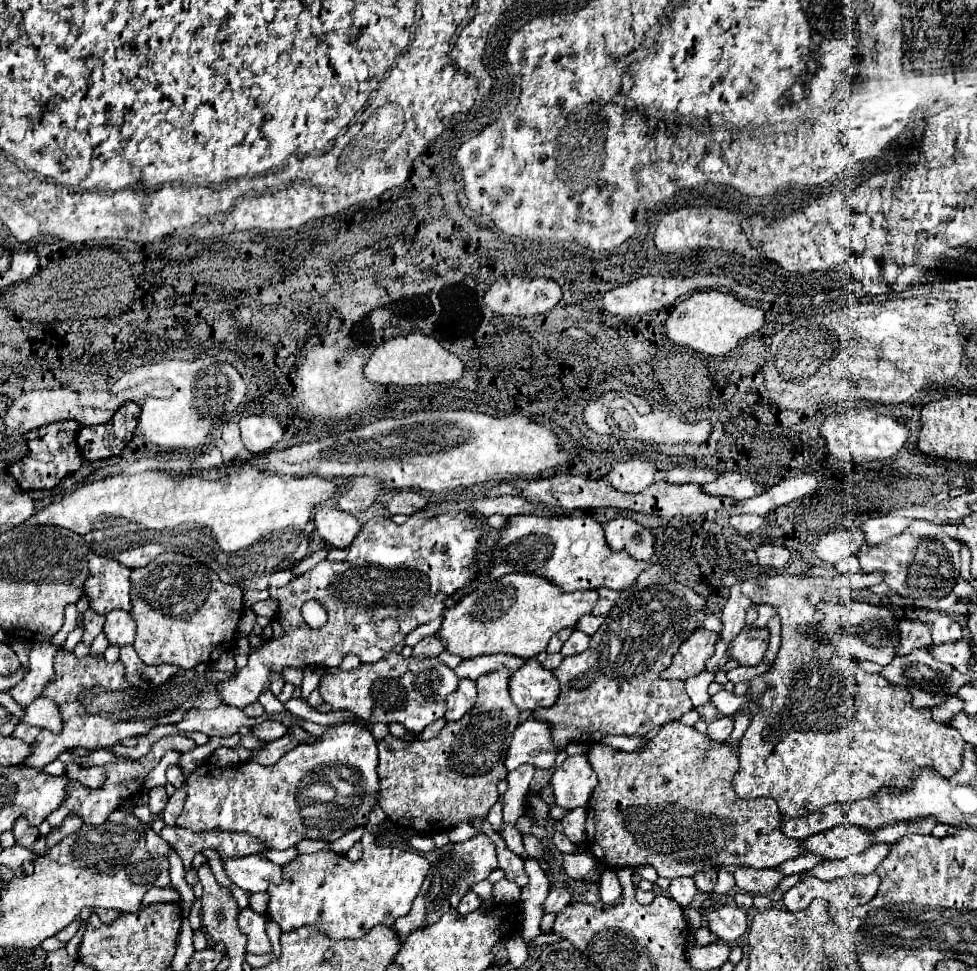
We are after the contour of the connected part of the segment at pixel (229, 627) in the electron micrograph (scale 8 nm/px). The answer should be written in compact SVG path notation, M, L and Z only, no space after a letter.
M162 554L152 564L132 570L130 576L130 598L132 610L130 616L136 622L136 640L134 648L144 664L174 664L178 668L190 670L198 662L216 662L220 654L228 652L234 646L236 624L244 612L242 590L234 584L222 584L206 564L184 556L184 554Z

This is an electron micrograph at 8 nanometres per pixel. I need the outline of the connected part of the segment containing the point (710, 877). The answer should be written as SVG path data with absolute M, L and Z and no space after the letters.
M708 870L708 872L700 872L694 876L696 888L702 892L712 892L716 886L716 870Z

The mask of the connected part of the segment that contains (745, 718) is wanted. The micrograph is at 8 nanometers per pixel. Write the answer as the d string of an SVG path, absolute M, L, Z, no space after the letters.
M738 712L736 720L734 720L734 730L732 730L732 734L730 734L728 740L740 740L740 736L746 732L748 724L750 724L750 716L744 714L744 712Z

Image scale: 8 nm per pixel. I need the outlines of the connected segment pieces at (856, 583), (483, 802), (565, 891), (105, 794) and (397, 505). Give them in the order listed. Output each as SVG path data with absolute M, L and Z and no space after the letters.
M858 572L854 576L850 576L850 584L854 590L860 590L860 588L870 588L870 586L876 586L876 584L882 584L886 580L884 574L876 572L876 574L864 574L864 572Z
M500 668L492 676L484 676L484 680L476 682L478 700L474 708L458 722L446 724L442 732L432 740L402 740L396 736L386 736L378 744L380 762L378 762L378 776L380 776L380 808L388 816L388 820L406 830L414 830L418 834L434 836L438 832L448 832L454 826L472 820L482 820L488 816L488 810L500 800L496 784L506 778L504 770L504 752L508 750L508 740L512 738L514 728L518 726L518 708L512 704L508 696L508 678L510 674Z
M554 888L550 890L546 902L544 902L544 914L558 914L568 902L570 902L572 890L570 888Z
M170 734L170 736L164 736L162 740L154 742L150 752L140 758L140 760L116 760L116 762L108 762L104 764L104 774L106 774L106 782L100 786L100 788L88 788L84 784L80 784L78 780L68 780L68 786L66 786L66 800L60 804L58 810L50 812L48 814L48 822L52 828L58 828L62 824L62 820L66 818L68 812L78 812L80 818L86 822L86 824L94 824L94 826L100 826L104 824L104 820L122 806L122 802L132 802L140 796L142 792L142 784L148 776L148 772L160 762L160 758L168 752L168 750L178 750L178 752L188 752L188 750L194 750L196 748L196 742L190 740L188 736L182 736L182 734Z
M400 490L394 492L394 496L390 498L390 502L386 502L386 510L390 514L414 514L418 510L422 510L428 504L428 500L418 494L418 492L410 492L410 490Z

